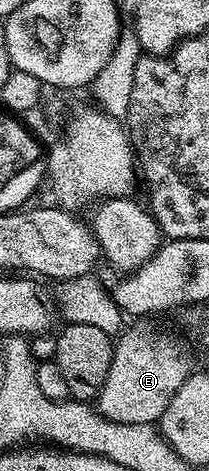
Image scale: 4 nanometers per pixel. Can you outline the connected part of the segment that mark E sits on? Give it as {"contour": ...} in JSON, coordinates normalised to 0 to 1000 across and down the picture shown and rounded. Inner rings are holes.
{"contour":[[[593,696],[545,735],[522,796],[502,796],[502,813],[464,845],[474,877],[502,890],[541,890],[541,898],[742,902],[789,864],[809,864],[809,847],[847,839],[866,813],[914,798],[923,777],[909,762],[828,718],[737,707],[722,699]]]}

